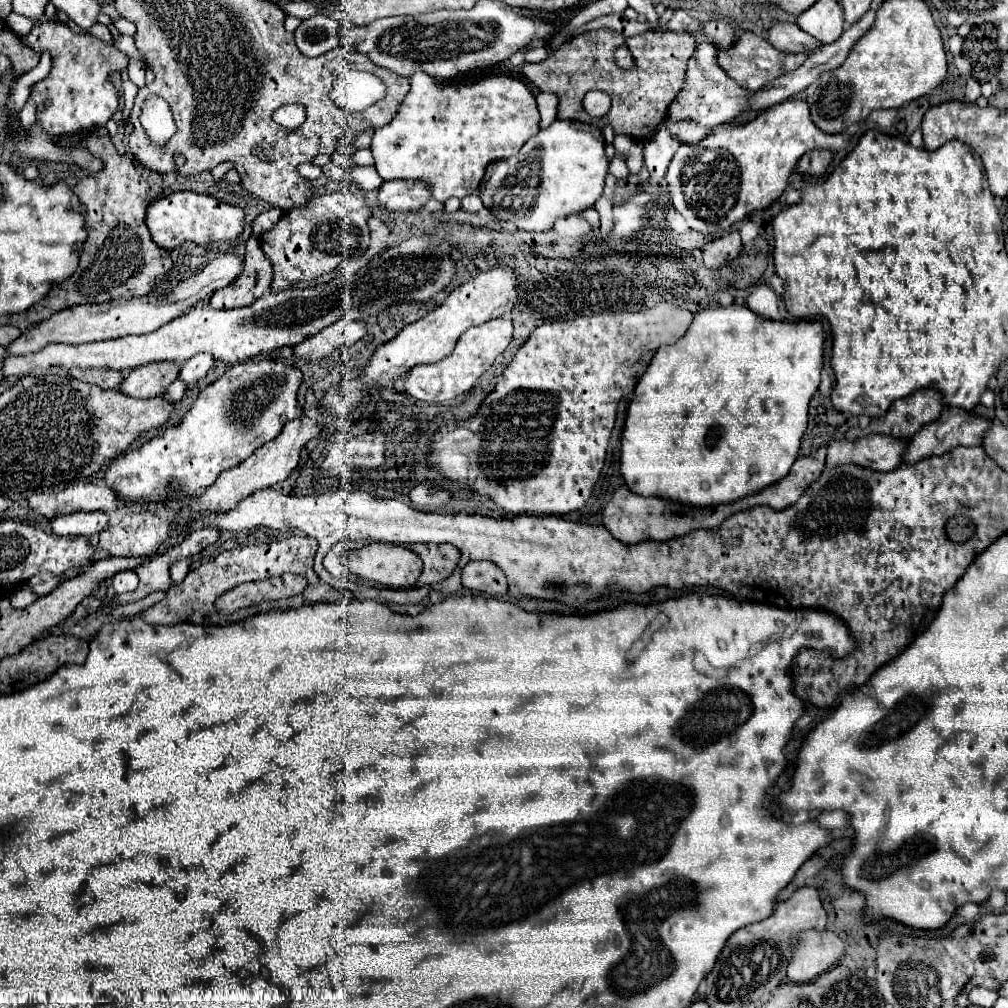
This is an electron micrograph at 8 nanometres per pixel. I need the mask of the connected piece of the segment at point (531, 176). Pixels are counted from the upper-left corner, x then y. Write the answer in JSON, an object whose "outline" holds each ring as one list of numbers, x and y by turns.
{"outline":[[555,120,549,128,533,136,515,156,493,162,487,168,483,186,479,186,479,196,485,208,489,208,499,220,513,222,519,230,545,232,553,228,557,218,567,218,571,214,579,214,591,208,603,194,607,174,609,174,609,158,605,154,605,142,601,130,585,122]]}

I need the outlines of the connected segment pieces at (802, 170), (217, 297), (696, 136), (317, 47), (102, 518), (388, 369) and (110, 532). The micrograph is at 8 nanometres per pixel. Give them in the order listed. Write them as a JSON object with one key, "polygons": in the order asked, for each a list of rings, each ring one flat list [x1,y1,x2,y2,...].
{"polygons":[[[813,150,813,152,805,154,805,156,799,160,797,172,799,172,801,176,821,178,821,176,825,176,831,160,833,160,833,154,831,154,829,150]],[[251,236,247,240,245,248,247,250,245,250,245,258,243,258,243,272,229,286,217,290,211,296,211,300,209,300,211,308,223,310,223,308,249,306,251,302,255,302,257,298,261,298,263,294,269,292,273,270,271,270,269,260,261,252,259,240,255,236]],[[673,122,669,126,669,132,683,144,697,144,705,136,709,136,711,130,713,128,705,128,705,126,699,126,695,122]],[[313,16,303,20,295,30,295,42,305,56,321,56,327,50,341,46,339,22,327,16]],[[87,512,87,514,69,514,69,516,57,516,51,520,51,530,57,536,91,536,95,532,101,532,109,522,109,516,103,512]],[[491,268,491,270,477,274,475,278,467,280,465,284,455,288,441,306,431,310,425,318,405,326,391,342,377,348,377,352,371,356,369,364,361,370,361,376,357,376,357,380,355,380,357,388,345,390,343,384,337,388,329,388,325,392,321,406,333,410,339,418,345,418,347,412,353,410,353,406,361,400,367,386,383,386,383,384,391,382,391,378,399,378,401,374,405,374,407,370,411,370,417,364,437,362,445,356,449,356,453,352,455,342,459,340,459,336,465,330,469,330,471,326,477,326,477,324,481,326,497,316,507,314,519,302,517,288,519,288,519,280,513,274,513,270,509,270,509,268]],[[149,512,141,514,125,514,119,524,107,526,99,534,99,546,107,550,111,556,149,556,155,554,157,548,167,540,169,536,169,522,161,520]]]}

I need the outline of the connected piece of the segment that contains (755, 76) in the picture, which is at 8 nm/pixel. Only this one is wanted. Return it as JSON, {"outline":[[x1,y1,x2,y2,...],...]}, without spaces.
{"outline":[[743,32,741,38,729,50,717,52,717,64,729,74,729,78,733,78,741,88,745,88,749,92,763,90,769,82,773,82,773,78,801,66,801,62,805,62,805,58,807,58,807,54,781,52,781,50,773,48,767,40,755,36,753,32]]}

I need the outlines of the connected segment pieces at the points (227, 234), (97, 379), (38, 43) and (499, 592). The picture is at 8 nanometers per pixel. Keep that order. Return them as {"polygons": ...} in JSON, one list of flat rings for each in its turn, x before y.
{"polygons":[[[179,190,171,196,159,198,149,204,145,214,147,228,151,232,153,242,163,250,173,250,183,242,195,242,197,246,213,246,215,242,235,242,239,240,241,232,245,230,245,210,239,206,231,206,221,202,209,194,197,194]],[[73,368,69,370,69,374,81,382,87,382,87,384,93,384,93,386,99,386,103,390,111,390,111,388,117,388,123,380,123,374,117,372,117,370,105,370,105,368,91,368,91,370,83,370,83,368]],[[59,22,37,24,29,34,19,36,19,40,37,54,47,50,53,62,47,78,33,84,29,94,37,106,39,124,47,134,61,136,107,124,119,108,119,90,109,82,109,74,127,68,127,56,123,52,89,32,77,34,67,24]],[[470,561,462,569,461,581,465,588,493,598,507,594,507,578,491,561]]]}

